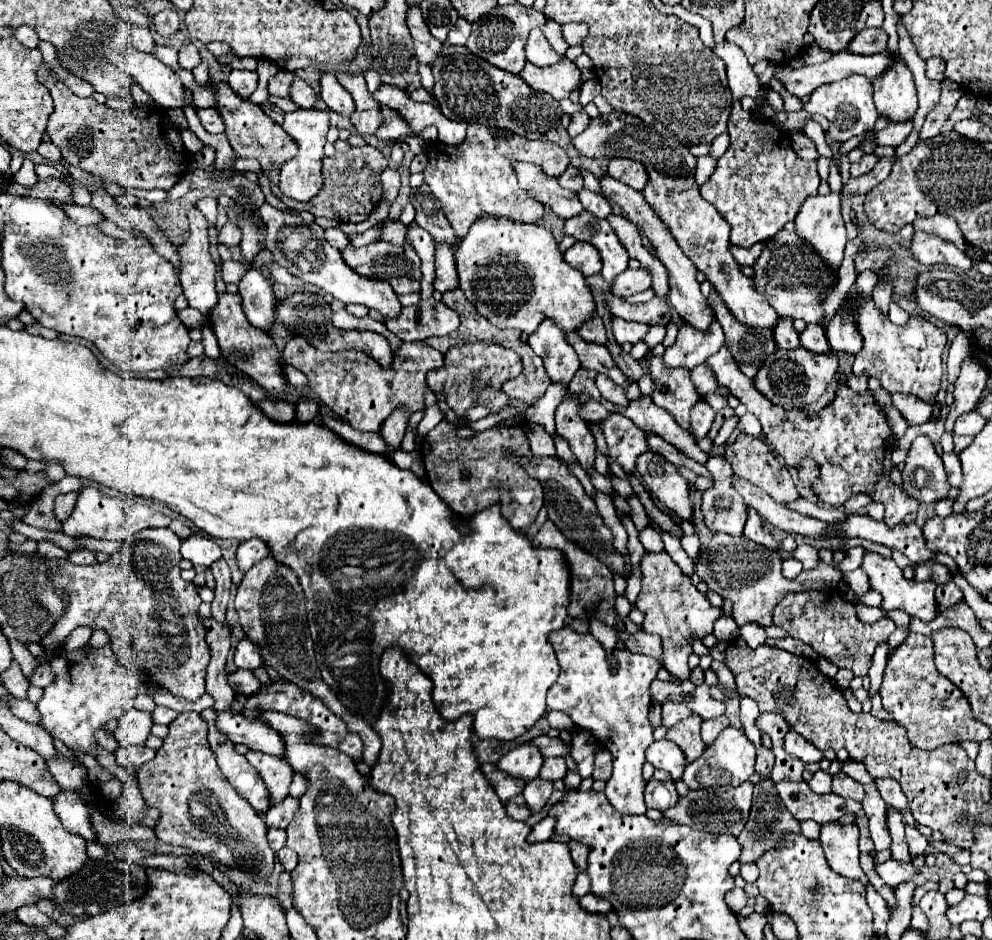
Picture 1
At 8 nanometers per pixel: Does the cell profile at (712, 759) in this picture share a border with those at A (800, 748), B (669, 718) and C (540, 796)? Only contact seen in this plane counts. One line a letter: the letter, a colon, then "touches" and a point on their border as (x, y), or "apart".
A: apart
B: apart
C: apart

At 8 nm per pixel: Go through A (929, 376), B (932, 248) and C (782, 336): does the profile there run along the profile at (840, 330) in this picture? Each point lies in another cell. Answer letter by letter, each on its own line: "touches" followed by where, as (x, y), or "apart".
A: touches (857, 329)
B: apart
C: apart

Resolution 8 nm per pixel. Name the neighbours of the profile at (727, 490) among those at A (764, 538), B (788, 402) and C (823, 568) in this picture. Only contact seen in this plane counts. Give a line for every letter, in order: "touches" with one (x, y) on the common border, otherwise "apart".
A: touches (745, 520)
B: apart
C: touches (728, 533)

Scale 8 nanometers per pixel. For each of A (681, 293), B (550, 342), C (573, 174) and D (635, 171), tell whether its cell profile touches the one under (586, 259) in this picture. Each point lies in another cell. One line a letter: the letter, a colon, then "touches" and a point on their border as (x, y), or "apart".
A: apart
B: apart
C: apart
D: apart

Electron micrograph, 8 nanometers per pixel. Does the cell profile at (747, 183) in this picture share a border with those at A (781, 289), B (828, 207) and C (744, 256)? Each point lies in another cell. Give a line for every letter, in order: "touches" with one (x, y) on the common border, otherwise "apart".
A: touches (774, 235)
B: touches (802, 204)
C: touches (749, 246)

